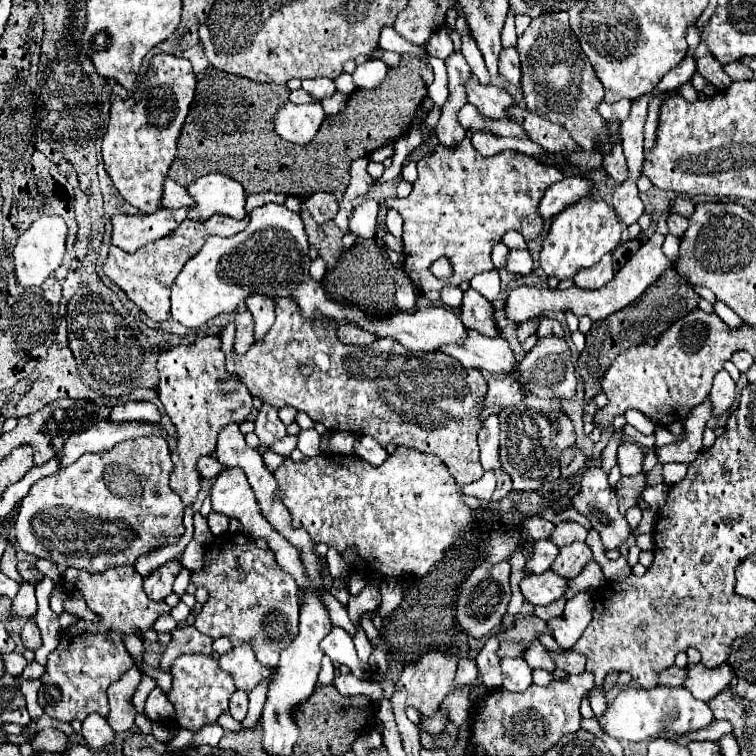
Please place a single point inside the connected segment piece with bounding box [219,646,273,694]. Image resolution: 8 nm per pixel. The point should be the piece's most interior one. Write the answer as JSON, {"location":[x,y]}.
{"location":[241,663]}

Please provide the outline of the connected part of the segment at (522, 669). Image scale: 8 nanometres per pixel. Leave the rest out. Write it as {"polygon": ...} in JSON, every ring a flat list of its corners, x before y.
{"polygon":[[503,658,503,688,509,692,523,692,533,682,533,670,527,666,523,658]]}

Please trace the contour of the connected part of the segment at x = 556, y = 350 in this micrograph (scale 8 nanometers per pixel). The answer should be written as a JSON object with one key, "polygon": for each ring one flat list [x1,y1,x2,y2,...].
{"polygon":[[557,336,541,338,533,346,533,350,529,350,525,358,519,362,519,378,523,378,523,382,527,380,527,390,531,390,531,394,539,398,559,398,559,400,573,398,577,388,577,378,567,342]]}

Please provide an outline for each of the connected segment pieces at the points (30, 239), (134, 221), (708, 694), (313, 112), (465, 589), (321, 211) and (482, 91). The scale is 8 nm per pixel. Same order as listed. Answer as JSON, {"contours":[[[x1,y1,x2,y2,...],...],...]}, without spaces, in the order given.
{"contours":[[[41,216,35,220,17,240,13,248,13,262,15,262,15,276,17,282,25,288,41,286,61,264,65,254,65,238,67,238,67,224,61,216]],[[159,208,155,214,115,214,111,218,111,244,125,252,135,252,167,234,171,234,187,218,187,208]],[[689,664,687,666,687,682,683,682,683,686,701,702,709,702,711,698,715,698,721,690,725,690,733,678,733,670,731,666,723,664,717,666,715,670,699,664]],[[285,102,279,106,273,124,275,124,275,132,283,140,303,146,315,138,323,120,325,120,325,112,321,104]],[[499,562,495,564,481,564,477,566,459,586,459,596,455,604,455,620,459,624,459,630,463,630,469,638,483,638,493,634,503,620,503,614,507,612,507,602,511,598,509,590,509,574,511,566,509,562]],[[315,192,309,198,305,198,305,208,311,212,311,216,317,224,325,224,325,222,335,218,335,214,339,210,339,204,337,204,333,194]],[[471,76,467,80,467,86,465,86,465,92,467,92,467,100,479,108,479,112,487,118,507,118,505,114,505,108,507,106,513,106,513,98,497,88,497,86,483,86,475,76]]]}

